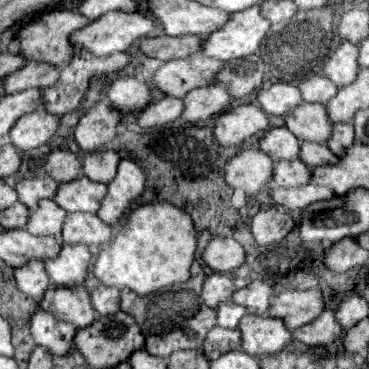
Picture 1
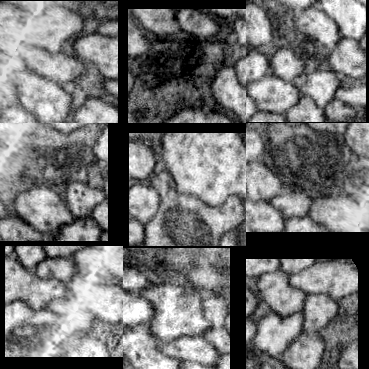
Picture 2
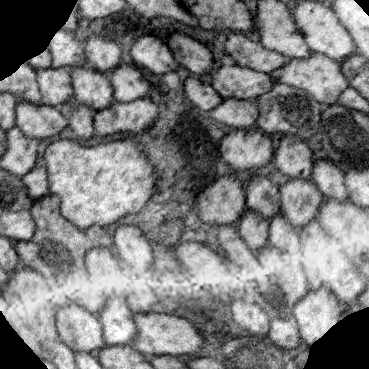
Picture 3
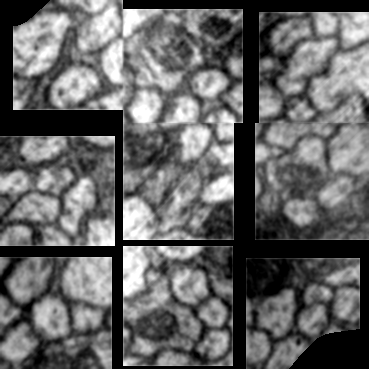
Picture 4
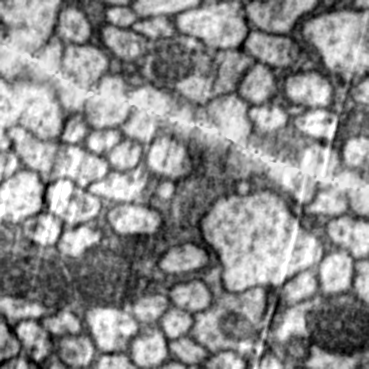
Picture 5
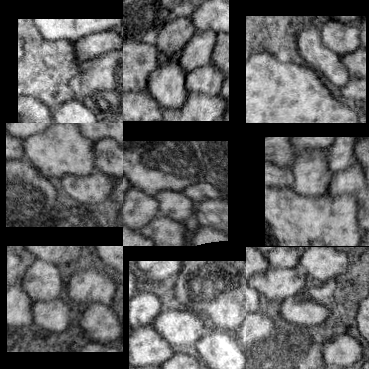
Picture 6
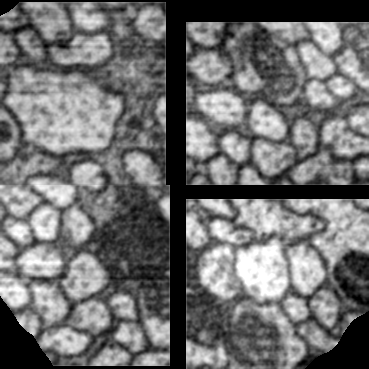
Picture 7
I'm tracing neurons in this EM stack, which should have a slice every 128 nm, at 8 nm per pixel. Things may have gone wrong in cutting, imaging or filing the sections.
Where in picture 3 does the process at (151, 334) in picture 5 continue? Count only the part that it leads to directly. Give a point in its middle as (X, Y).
(118, 322)

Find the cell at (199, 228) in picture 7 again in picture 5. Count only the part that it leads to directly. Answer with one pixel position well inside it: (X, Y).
(72, 244)

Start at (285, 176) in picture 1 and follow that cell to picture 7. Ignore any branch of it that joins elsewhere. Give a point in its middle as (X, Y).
(222, 172)

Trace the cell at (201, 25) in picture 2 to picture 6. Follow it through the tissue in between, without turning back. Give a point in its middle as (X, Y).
(53, 317)

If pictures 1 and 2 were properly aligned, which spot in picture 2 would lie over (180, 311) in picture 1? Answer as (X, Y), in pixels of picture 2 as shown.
(172, 223)

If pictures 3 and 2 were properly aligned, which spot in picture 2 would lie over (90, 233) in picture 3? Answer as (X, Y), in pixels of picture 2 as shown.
(187, 191)

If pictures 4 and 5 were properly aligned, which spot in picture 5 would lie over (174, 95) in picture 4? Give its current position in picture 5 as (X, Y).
(182, 106)

